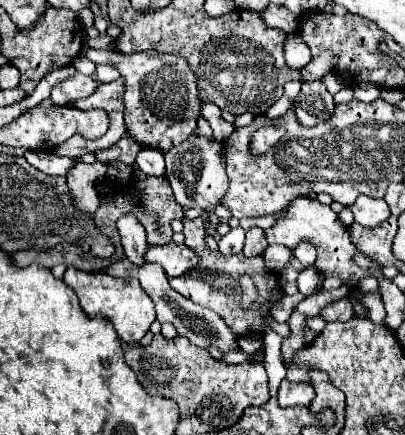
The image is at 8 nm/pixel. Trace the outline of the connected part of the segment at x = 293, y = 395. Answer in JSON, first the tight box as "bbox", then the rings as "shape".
{"bbox":[278,380,314,408],"shape":[[[288,380],[280,382],[278,388],[278,404],[282,408],[288,406],[310,406],[314,398],[314,390],[310,384],[288,384]]]}

